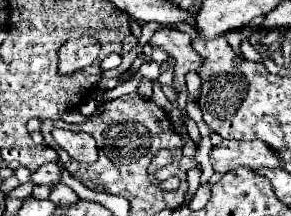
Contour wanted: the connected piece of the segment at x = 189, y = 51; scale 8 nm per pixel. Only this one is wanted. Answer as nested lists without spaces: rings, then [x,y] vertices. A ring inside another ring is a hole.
[[[161,27],[149,41],[153,47],[161,47],[165,53],[169,53],[177,61],[177,71],[173,73],[173,87],[177,91],[177,107],[181,111],[181,121],[175,123],[175,129],[185,135],[186,144],[183,147],[183,154],[187,157],[193,157],[196,153],[196,144],[187,135],[186,101],[188,98],[187,85],[185,85],[185,75],[189,71],[199,71],[203,67],[203,59],[195,49],[191,47],[191,41],[185,31],[179,29],[169,29]]]

